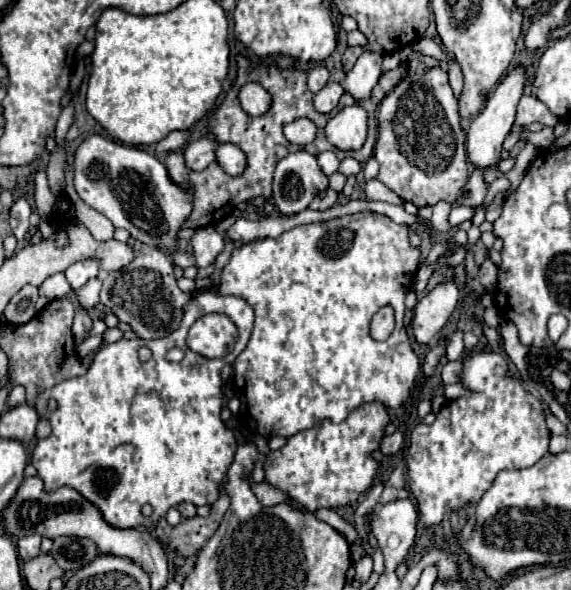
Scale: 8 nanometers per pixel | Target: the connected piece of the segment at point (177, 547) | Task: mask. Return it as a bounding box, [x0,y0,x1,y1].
[169,489,229,557]

